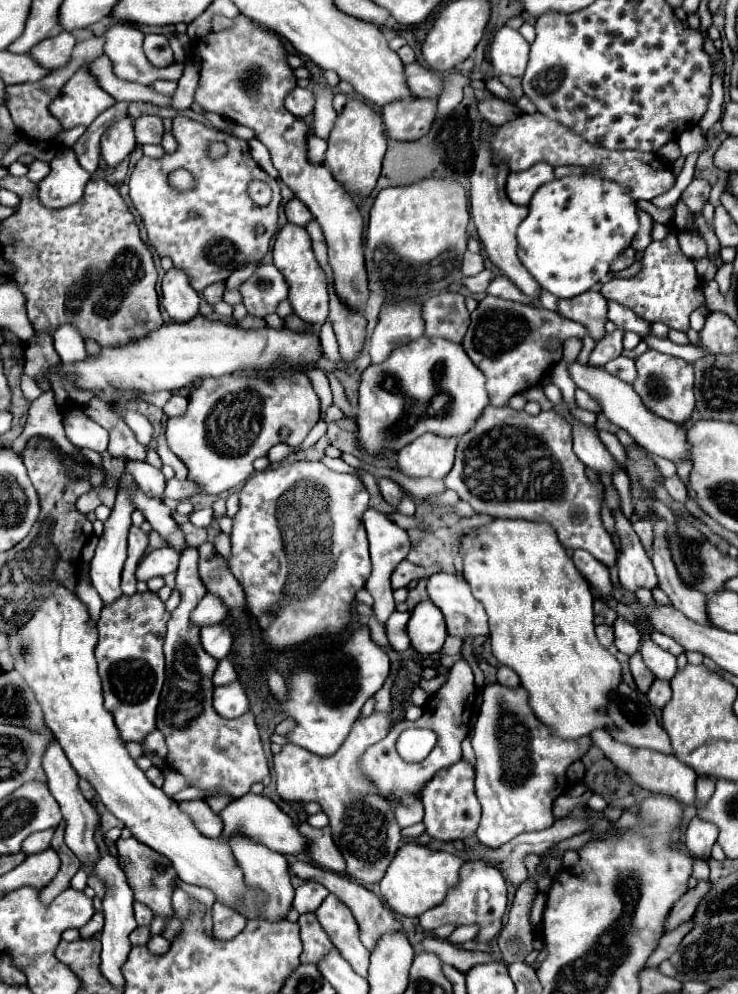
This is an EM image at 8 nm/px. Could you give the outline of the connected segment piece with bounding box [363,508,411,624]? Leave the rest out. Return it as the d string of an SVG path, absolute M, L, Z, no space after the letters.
M369 508L365 514L363 514L363 524L367 528L367 538L369 538L369 548L371 548L371 564L373 564L373 570L371 570L371 576L367 578L367 584L365 584L365 590L373 596L375 604L373 604L373 612L375 616L379 618L381 624L387 622L391 610L395 610L395 602L393 602L393 588L391 588L391 572L395 570L395 566L407 558L409 550L411 550L411 540L409 540L409 534L407 530L399 528L395 522L391 522L385 514L377 512L375 508Z

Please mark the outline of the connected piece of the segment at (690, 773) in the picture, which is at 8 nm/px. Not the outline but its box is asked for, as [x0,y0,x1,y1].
[591,730,695,804]

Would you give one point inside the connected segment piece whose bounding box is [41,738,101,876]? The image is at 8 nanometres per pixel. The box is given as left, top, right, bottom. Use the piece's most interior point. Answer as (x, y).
(81, 818)

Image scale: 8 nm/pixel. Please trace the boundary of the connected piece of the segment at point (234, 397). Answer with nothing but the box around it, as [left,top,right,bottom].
[167,370,319,494]

